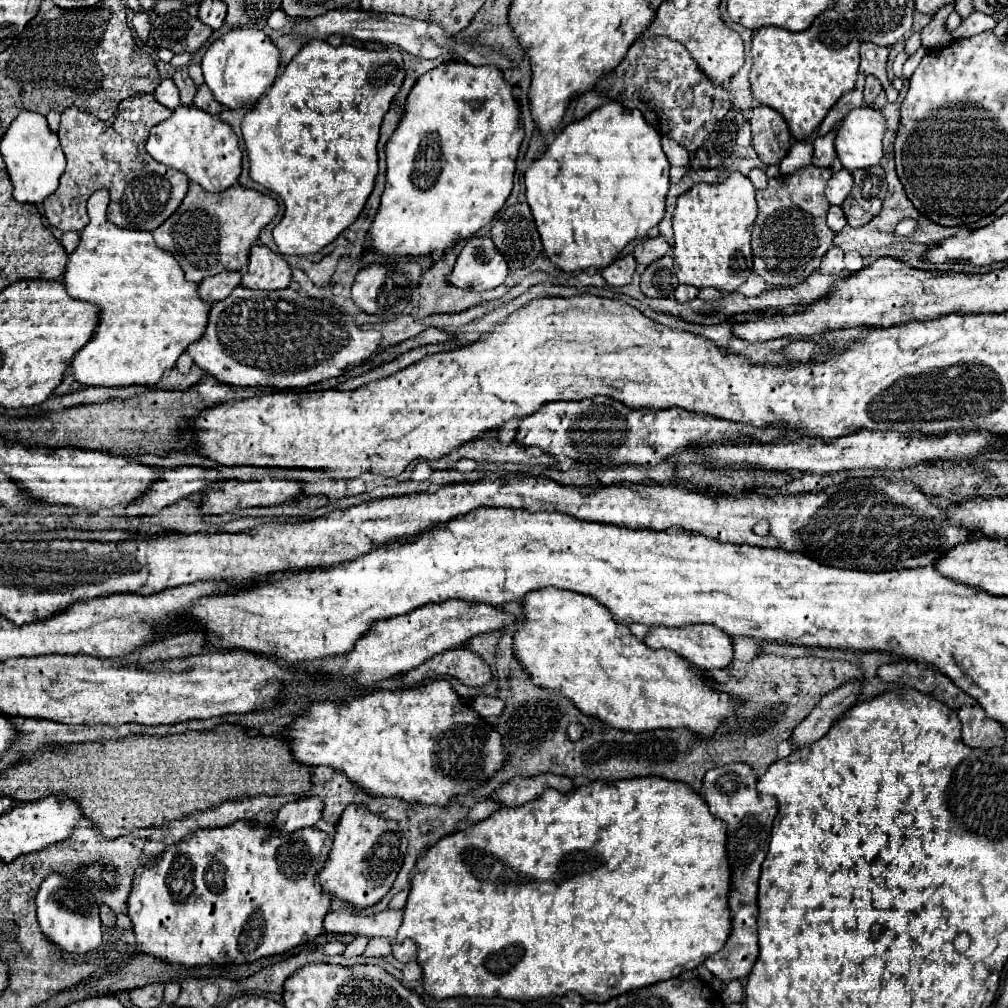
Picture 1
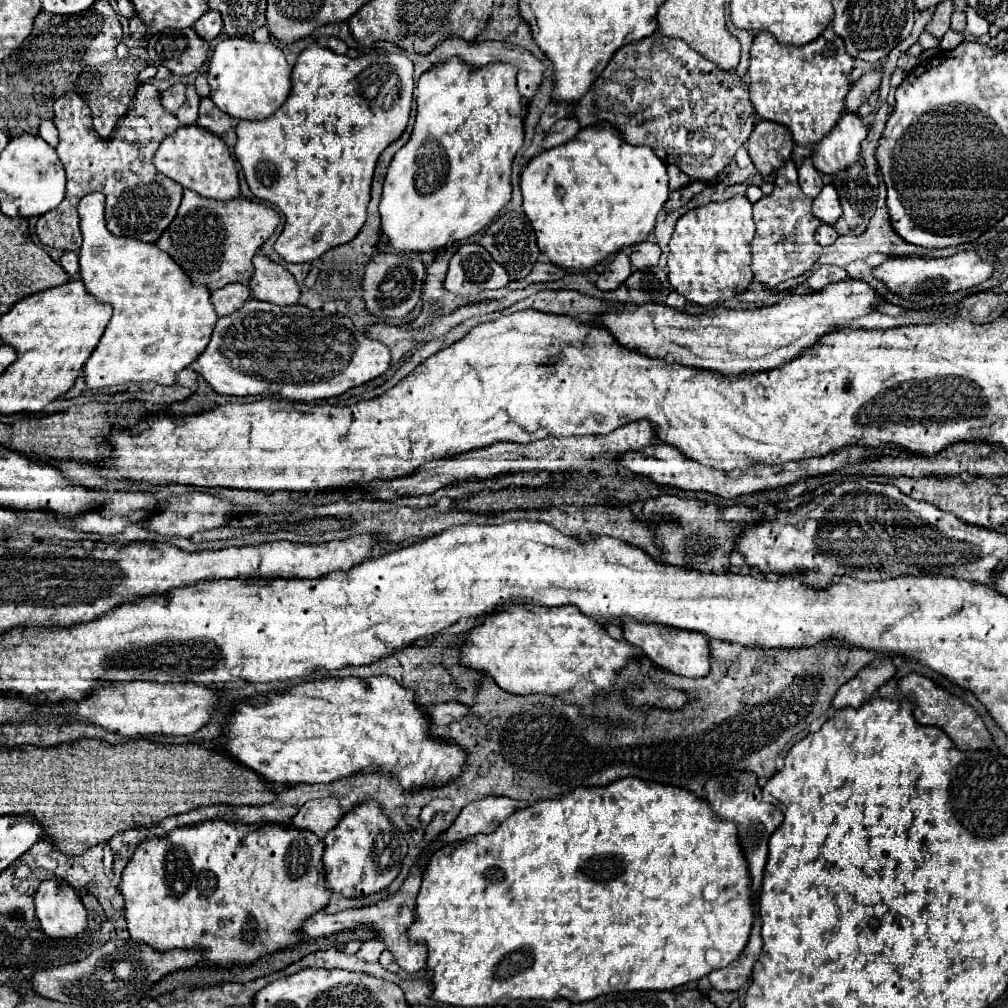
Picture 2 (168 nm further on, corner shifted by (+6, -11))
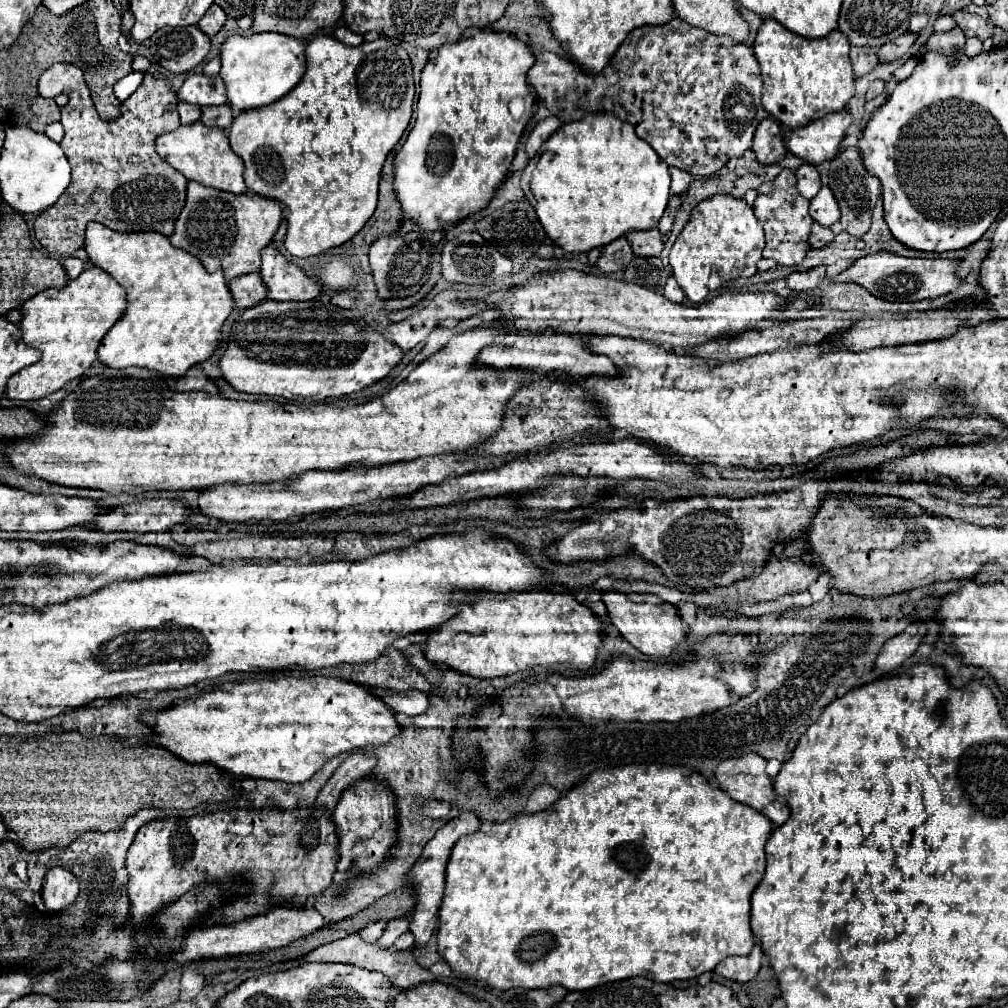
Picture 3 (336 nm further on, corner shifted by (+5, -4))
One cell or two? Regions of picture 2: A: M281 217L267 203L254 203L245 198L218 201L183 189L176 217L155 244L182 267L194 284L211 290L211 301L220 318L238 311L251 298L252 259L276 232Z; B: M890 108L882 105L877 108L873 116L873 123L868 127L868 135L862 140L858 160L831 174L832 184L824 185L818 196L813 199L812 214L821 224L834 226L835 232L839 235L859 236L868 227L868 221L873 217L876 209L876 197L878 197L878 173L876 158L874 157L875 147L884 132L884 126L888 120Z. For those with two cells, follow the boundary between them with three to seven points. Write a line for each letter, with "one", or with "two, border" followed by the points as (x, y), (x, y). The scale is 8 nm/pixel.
A: two, border (248, 284), (244, 282), (229, 282), (211, 291)
B: two, border (832, 183), (842, 209), (841, 214), (833, 225)

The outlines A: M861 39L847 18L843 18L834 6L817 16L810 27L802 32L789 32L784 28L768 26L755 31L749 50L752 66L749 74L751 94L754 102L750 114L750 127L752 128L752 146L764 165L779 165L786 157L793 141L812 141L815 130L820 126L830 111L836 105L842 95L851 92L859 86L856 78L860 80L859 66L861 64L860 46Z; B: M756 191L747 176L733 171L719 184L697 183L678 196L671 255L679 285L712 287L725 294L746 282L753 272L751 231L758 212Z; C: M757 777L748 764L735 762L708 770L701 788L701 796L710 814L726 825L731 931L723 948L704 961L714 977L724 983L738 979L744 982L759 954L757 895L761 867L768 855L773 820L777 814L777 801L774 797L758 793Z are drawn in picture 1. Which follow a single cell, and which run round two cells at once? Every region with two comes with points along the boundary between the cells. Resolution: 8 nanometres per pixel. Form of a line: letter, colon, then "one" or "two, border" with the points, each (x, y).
A: two, border (760, 105), (767, 105), (774, 109), (783, 118), (790, 135), (794, 139)
B: one
C: one

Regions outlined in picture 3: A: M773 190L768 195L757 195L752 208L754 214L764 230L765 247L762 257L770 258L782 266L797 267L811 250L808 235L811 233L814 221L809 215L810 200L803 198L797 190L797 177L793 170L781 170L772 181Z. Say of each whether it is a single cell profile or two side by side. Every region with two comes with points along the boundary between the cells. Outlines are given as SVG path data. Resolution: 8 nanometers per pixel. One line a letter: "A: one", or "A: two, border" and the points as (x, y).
A: one

